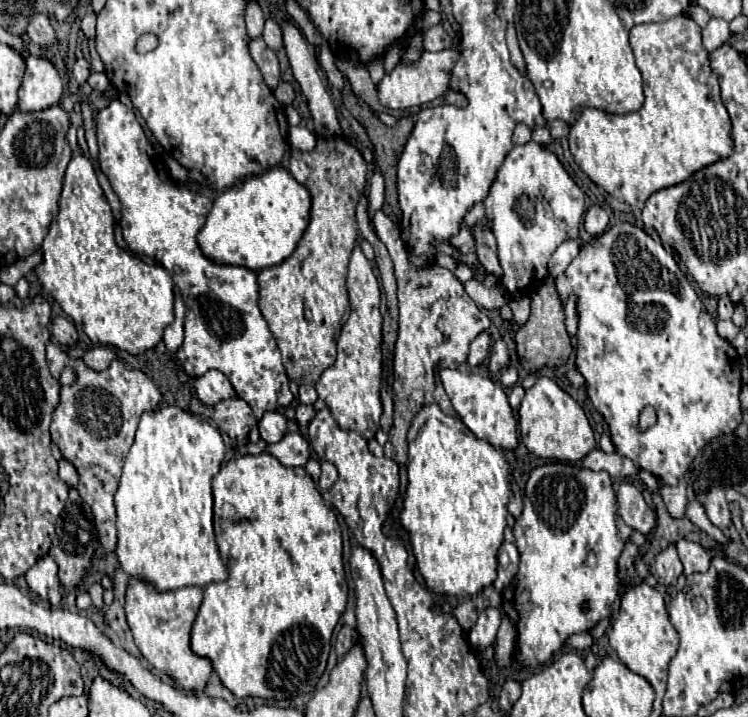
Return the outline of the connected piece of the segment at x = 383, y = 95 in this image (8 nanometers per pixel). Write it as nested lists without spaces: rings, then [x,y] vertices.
[[[441,50],[441,52],[423,52],[419,64],[397,64],[393,72],[385,74],[381,84],[377,86],[379,100],[385,108],[405,110],[411,106],[421,106],[443,96],[449,90],[451,70],[459,58],[459,50]]]

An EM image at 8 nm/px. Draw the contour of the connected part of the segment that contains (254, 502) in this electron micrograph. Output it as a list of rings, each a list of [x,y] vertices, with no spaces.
[[[267,452],[229,460],[221,466],[211,486],[215,538],[219,554],[229,568],[229,578],[205,586],[201,610],[191,632],[191,648],[213,662],[217,676],[237,698],[259,696],[271,700],[277,694],[277,700],[289,700],[297,694],[309,694],[325,670],[331,634],[347,604],[337,516],[325,506],[317,484],[305,468],[287,468]]]

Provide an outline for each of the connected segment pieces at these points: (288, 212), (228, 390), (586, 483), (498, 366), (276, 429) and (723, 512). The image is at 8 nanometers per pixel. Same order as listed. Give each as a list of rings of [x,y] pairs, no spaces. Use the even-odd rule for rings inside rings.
[[[283,166],[247,178],[217,196],[205,226],[197,234],[205,256],[217,264],[263,270],[281,264],[301,240],[311,212],[311,194]]]
[[[207,370],[203,376],[195,378],[195,392],[197,398],[209,406],[217,404],[221,398],[231,398],[233,386],[219,370]]]
[[[549,462],[531,472],[525,486],[523,512],[513,526],[521,562],[513,582],[503,590],[501,602],[505,616],[509,616],[517,630],[515,660],[521,666],[535,668],[545,664],[567,644],[571,634],[589,632],[599,620],[611,616],[611,606],[617,600],[621,588],[617,560],[631,534],[633,528],[627,526],[617,514],[617,498],[609,474],[565,462]]]
[[[503,340],[493,344],[491,356],[489,356],[489,372],[497,374],[501,370],[505,370],[509,366],[509,354],[507,354],[507,346]]]
[[[265,412],[263,418],[259,420],[261,438],[267,444],[279,442],[285,436],[285,430],[287,430],[287,418],[283,414],[279,414],[279,412]]]
[[[713,486],[704,497],[703,506],[713,526],[725,530],[731,524],[731,512],[722,486]]]

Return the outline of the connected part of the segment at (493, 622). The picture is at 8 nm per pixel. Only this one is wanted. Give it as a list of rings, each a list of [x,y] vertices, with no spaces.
[[[485,608],[479,614],[477,624],[467,634],[471,646],[475,646],[477,650],[485,650],[487,646],[491,646],[495,642],[495,634],[499,630],[499,622],[501,622],[499,610],[497,608]]]

